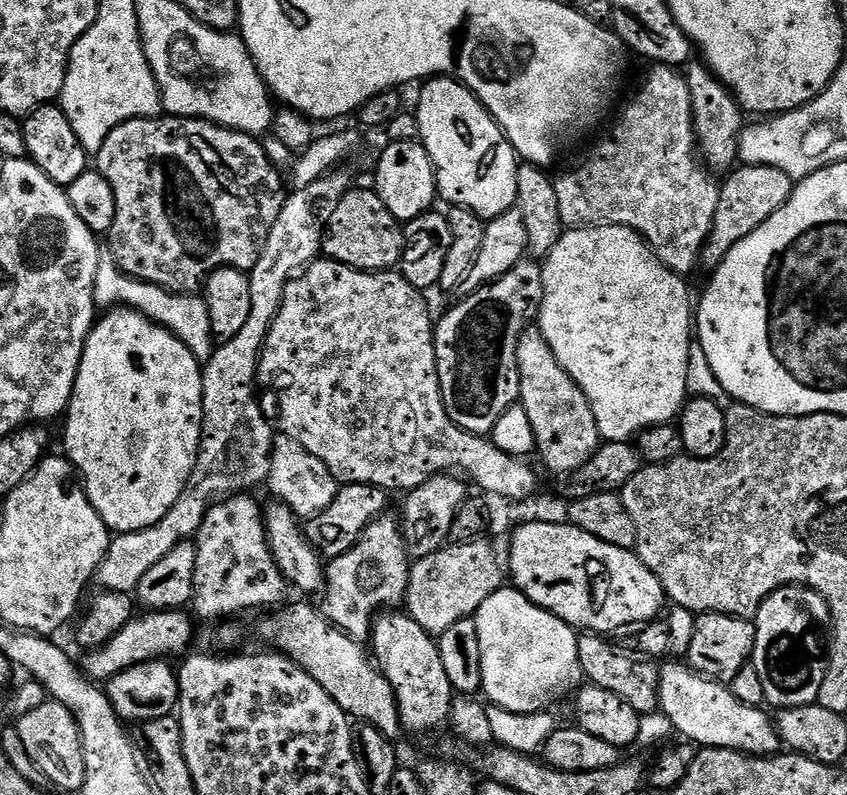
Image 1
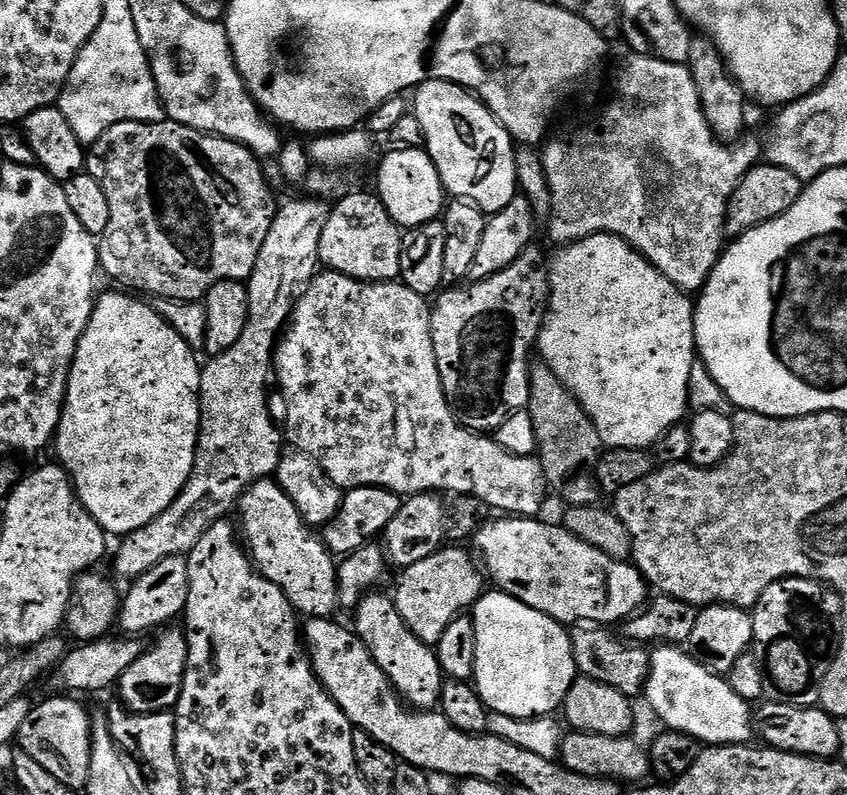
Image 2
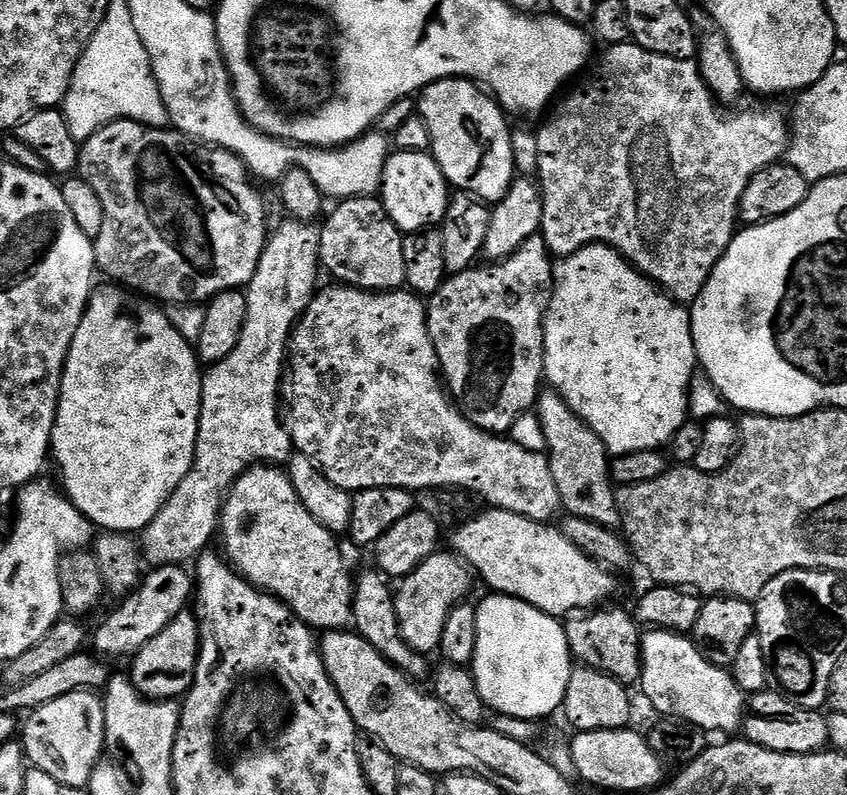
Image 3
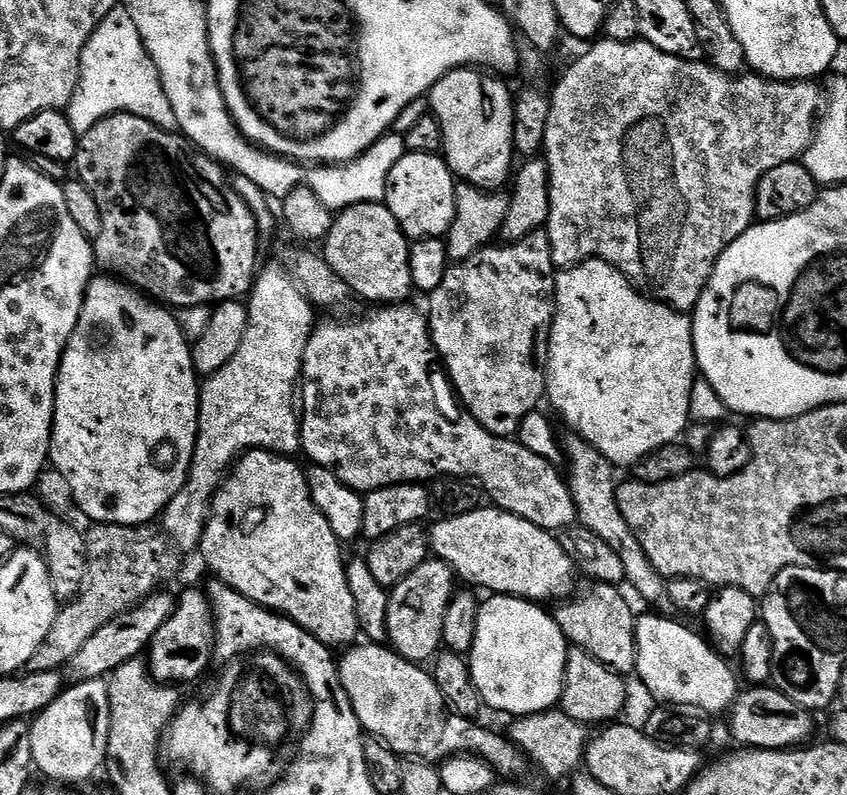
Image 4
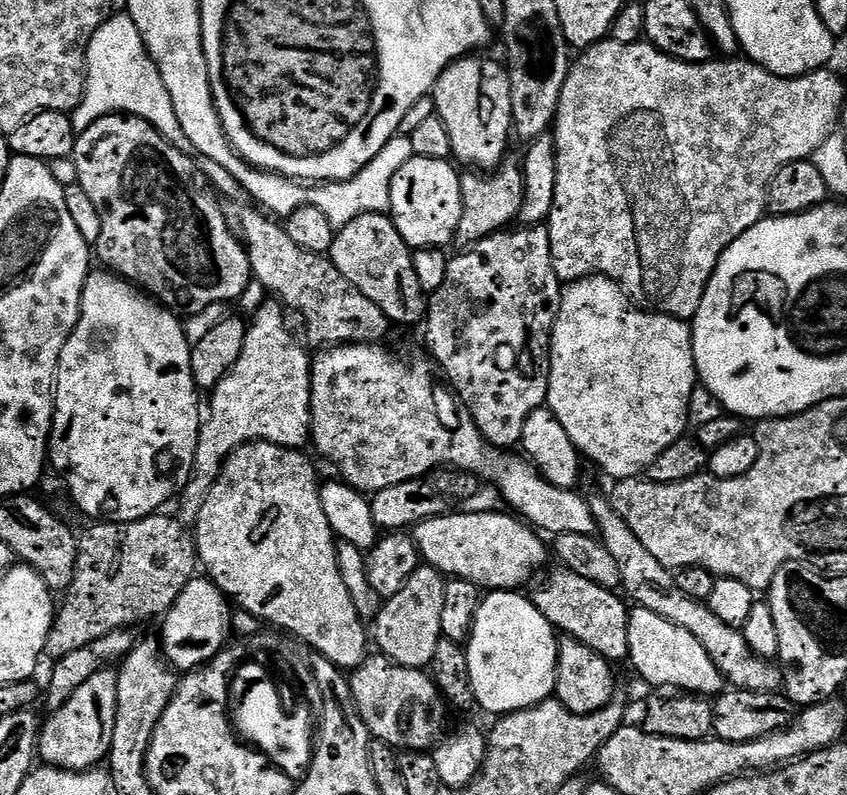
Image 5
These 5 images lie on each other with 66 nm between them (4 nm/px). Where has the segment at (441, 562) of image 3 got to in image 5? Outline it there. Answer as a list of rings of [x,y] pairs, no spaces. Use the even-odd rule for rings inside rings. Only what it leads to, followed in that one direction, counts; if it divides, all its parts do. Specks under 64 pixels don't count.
[[[421,566],[406,578],[406,586],[398,594],[387,597],[376,613],[370,628],[370,636],[378,647],[379,655],[392,660],[398,666],[427,669],[434,658],[434,650],[441,640],[442,601],[444,599],[445,577],[437,570]]]

